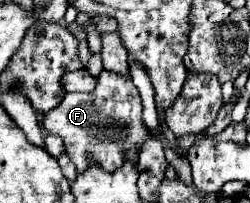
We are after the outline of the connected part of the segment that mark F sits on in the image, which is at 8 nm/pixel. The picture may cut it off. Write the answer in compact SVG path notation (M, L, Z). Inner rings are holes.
M103 69L97 77L97 87L91 93L67 93L55 109L43 115L41 125L47 133L59 135L65 141L65 151L77 171L87 169L89 155L107 171L115 171L123 163L123 157L135 161L141 145L147 139L141 109L141 97L135 85L125 77Z

